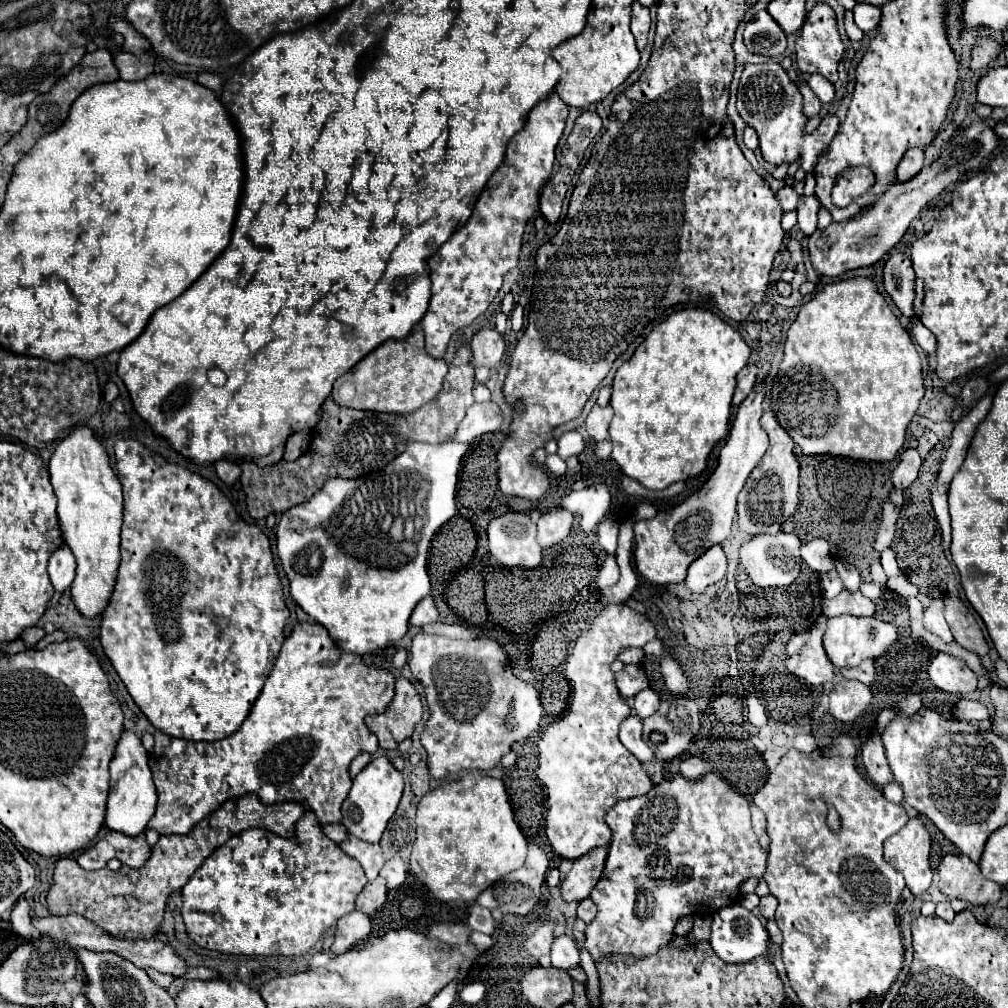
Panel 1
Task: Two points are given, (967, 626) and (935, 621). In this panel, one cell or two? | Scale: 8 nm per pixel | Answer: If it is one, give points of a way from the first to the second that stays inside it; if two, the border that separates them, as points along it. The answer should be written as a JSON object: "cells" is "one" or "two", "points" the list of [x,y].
{"cells":"two","points":[[942,598],[942,600],[944,601],[944,616],[947,620],[947,623],[949,624],[954,640]]}

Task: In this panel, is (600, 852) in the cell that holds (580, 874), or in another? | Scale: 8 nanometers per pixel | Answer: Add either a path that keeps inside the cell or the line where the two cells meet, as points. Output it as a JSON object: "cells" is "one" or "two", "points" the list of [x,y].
{"cells":"one","points":[[587,862]]}

